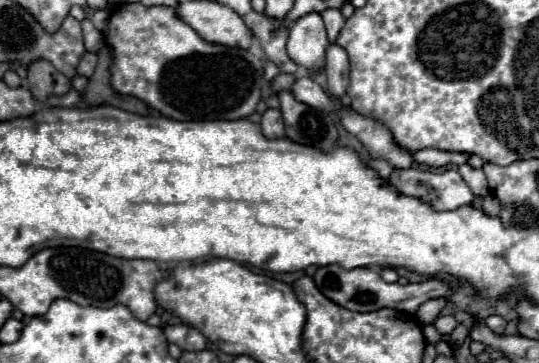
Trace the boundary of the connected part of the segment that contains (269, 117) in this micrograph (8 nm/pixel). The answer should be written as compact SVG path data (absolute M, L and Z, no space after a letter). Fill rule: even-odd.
M266 110L260 120L262 134L266 138L282 138L284 136L284 120L280 110Z

